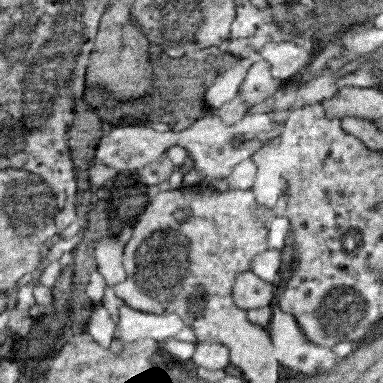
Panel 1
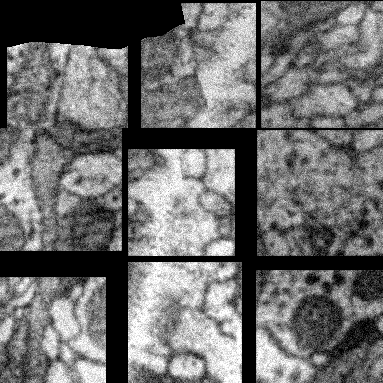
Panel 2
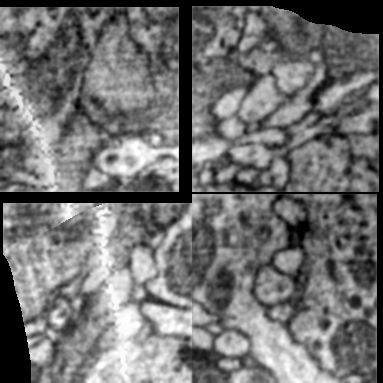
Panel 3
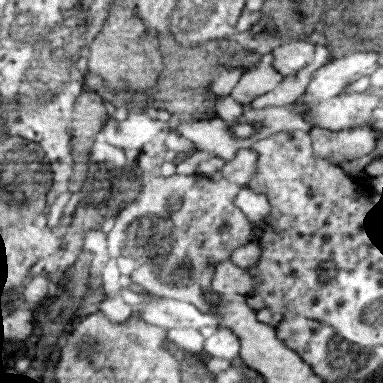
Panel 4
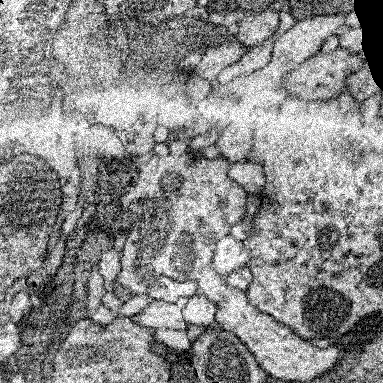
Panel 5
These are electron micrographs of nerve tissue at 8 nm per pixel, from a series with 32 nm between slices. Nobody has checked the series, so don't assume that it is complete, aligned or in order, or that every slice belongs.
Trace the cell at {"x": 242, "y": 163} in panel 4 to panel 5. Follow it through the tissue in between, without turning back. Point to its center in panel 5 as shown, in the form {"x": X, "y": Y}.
{"x": 235, "y": 145}

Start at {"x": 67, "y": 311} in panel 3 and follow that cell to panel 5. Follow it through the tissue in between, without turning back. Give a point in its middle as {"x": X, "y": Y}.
{"x": 19, "y": 309}

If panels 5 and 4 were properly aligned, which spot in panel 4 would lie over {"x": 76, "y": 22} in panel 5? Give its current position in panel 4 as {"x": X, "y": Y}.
{"x": 113, "y": 38}

